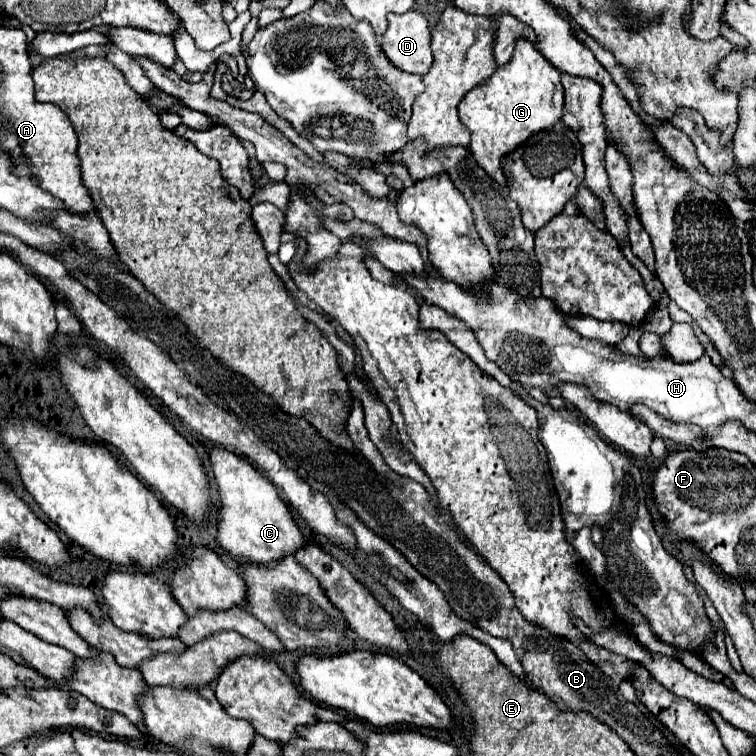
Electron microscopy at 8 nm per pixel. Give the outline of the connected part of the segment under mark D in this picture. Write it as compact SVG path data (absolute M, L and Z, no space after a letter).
M421 12L387 16L387 32L383 34L383 52L401 70L411 74L427 74L433 64L431 32Z

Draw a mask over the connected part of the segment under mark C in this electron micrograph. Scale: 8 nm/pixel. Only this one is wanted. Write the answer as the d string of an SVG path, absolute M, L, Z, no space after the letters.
M215 448L209 450L209 456L221 500L221 522L217 540L231 556L251 564L271 564L307 546L303 534L293 522L289 508L279 498L275 486L267 478L263 478L261 472L257 472L247 460L229 450Z

